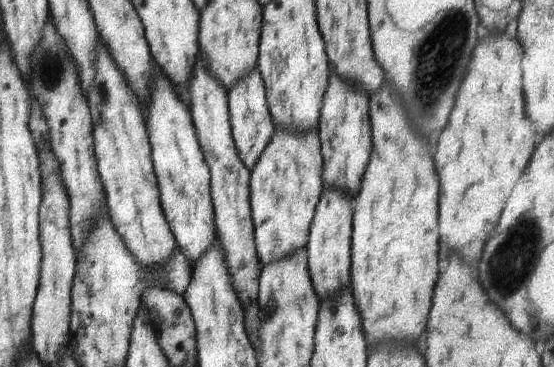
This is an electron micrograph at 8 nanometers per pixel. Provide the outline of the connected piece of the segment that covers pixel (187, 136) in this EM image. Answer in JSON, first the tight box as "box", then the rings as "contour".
{"box":[147,63,217,269],"contour":[[[157,63],[152,82],[156,88],[148,100],[147,125],[152,160],[160,185],[160,200],[165,217],[176,235],[178,247],[184,251],[190,266],[195,269],[217,237],[216,214],[212,202],[212,173],[200,146],[192,110],[180,98],[176,86]]]}

